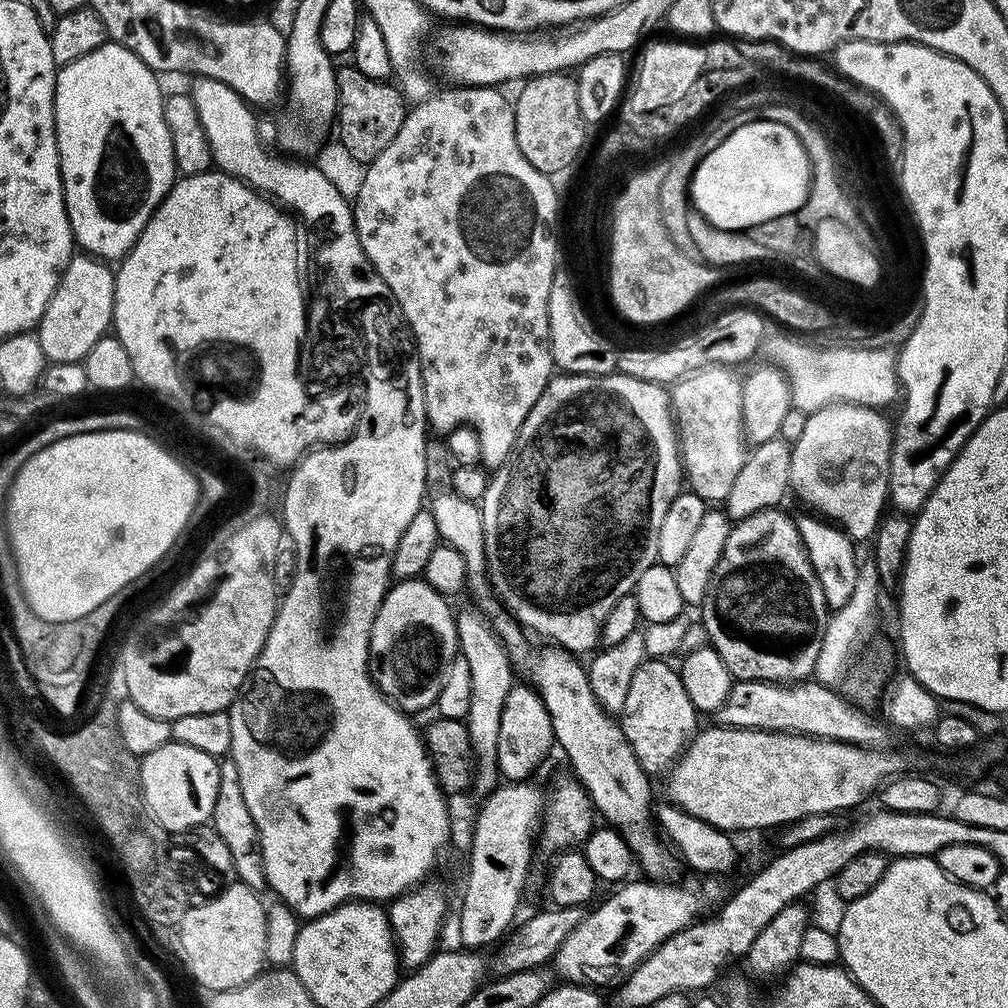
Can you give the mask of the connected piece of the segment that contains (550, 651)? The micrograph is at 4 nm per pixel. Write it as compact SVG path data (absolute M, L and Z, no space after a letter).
M446 490L436 501L430 505L430 511L436 525L440 531L440 540L445 544L449 544L454 550L458 550L462 554L462 558L466 562L466 570L468 571L467 591L472 591L475 607L479 608L485 616L488 617L492 629L500 635L500 640L508 649L508 657L511 658L513 665L517 669L520 668L524 672L528 672L526 677L527 683L535 688L542 698L542 702L546 706L546 710L550 714L550 722L552 723L552 735L558 748L568 755L568 760L572 763L575 779L580 781L588 791L591 797L595 811L605 816L607 823L615 828L626 838L626 842L630 846L633 857L638 861L640 868L645 877L651 878L657 882L663 881L665 878L676 878L681 875L681 861L678 859L677 853L662 839L661 833L658 831L657 825L654 823L654 803L652 804L652 784L647 772L642 770L642 766L638 762L638 758L634 754L634 750L630 746L630 742L626 742L626 738L622 734L617 717L610 714L598 702L596 691L590 686L588 681L587 667L582 663L579 664L577 657L573 653L559 646L544 646L548 648L532 648L532 644L527 640L525 629L521 627L515 616L507 611L499 599L494 595L492 581L487 573L488 571L488 555L484 549L484 527L482 526L482 514L479 507L473 501L465 497L457 496L454 491Z

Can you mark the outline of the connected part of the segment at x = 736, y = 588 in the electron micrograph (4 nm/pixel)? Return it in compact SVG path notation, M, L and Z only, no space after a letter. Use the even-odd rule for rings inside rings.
M779 507L767 508L750 518L737 520L733 523L730 538L726 538L726 550L722 550L722 558L718 558L718 566L710 578L708 593L702 605L702 611L704 611L704 628L708 631L707 643L720 655L722 662L726 662L730 674L736 680L761 680L762 682L770 682L771 684L798 684L801 680L809 679L815 673L816 663L818 662L818 650L822 650L824 628L828 625L830 615L828 600L824 597L826 586L819 580L814 566L811 565L803 538L800 537L797 528L797 521L780 511L781 509Z

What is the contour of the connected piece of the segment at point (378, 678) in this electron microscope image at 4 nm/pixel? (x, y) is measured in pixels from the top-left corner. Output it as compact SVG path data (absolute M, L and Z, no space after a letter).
M409 578L393 583L384 596L382 606L372 623L368 654L376 687L387 696L401 712L417 714L423 708L431 709L442 690L446 670L458 655L456 647L456 618L449 597L442 595L423 578Z

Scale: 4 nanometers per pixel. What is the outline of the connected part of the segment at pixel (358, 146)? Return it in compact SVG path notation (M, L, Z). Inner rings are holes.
M354 66L341 67L336 74L336 85L340 91L340 103L338 105L338 132L340 128L340 140L344 148L360 163L366 166L390 142L394 142L398 130L402 130L404 119L408 117L410 107L403 91L395 83L388 80L375 80L362 74Z

